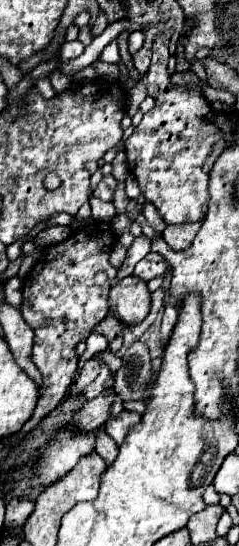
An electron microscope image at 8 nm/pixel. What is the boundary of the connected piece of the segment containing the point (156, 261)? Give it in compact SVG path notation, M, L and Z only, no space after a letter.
M147 253L137 265L133 275L137 275L143 281L151 281L155 277L165 277L167 273L167 261L159 253Z

